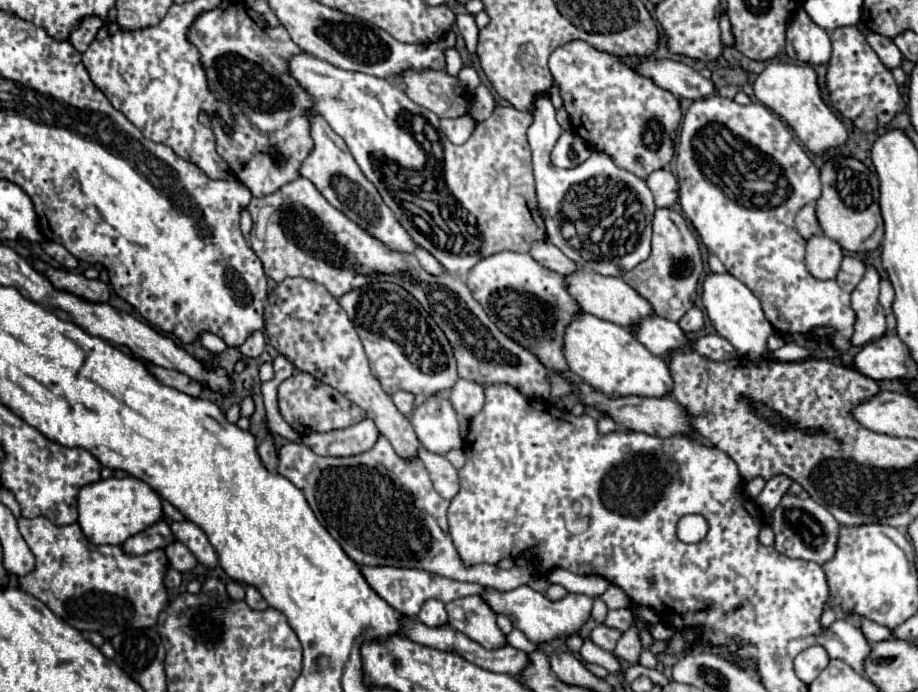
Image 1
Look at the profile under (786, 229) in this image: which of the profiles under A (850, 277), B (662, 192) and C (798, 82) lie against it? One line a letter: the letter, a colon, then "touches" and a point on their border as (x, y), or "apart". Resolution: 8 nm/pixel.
A: touches (840, 286)
B: touches (678, 186)
C: touches (785, 124)

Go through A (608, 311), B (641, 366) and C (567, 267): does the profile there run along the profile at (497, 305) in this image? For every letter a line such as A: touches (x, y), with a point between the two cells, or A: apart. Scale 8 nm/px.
A: touches (570, 294)
B: touches (562, 338)
C: touches (543, 265)

